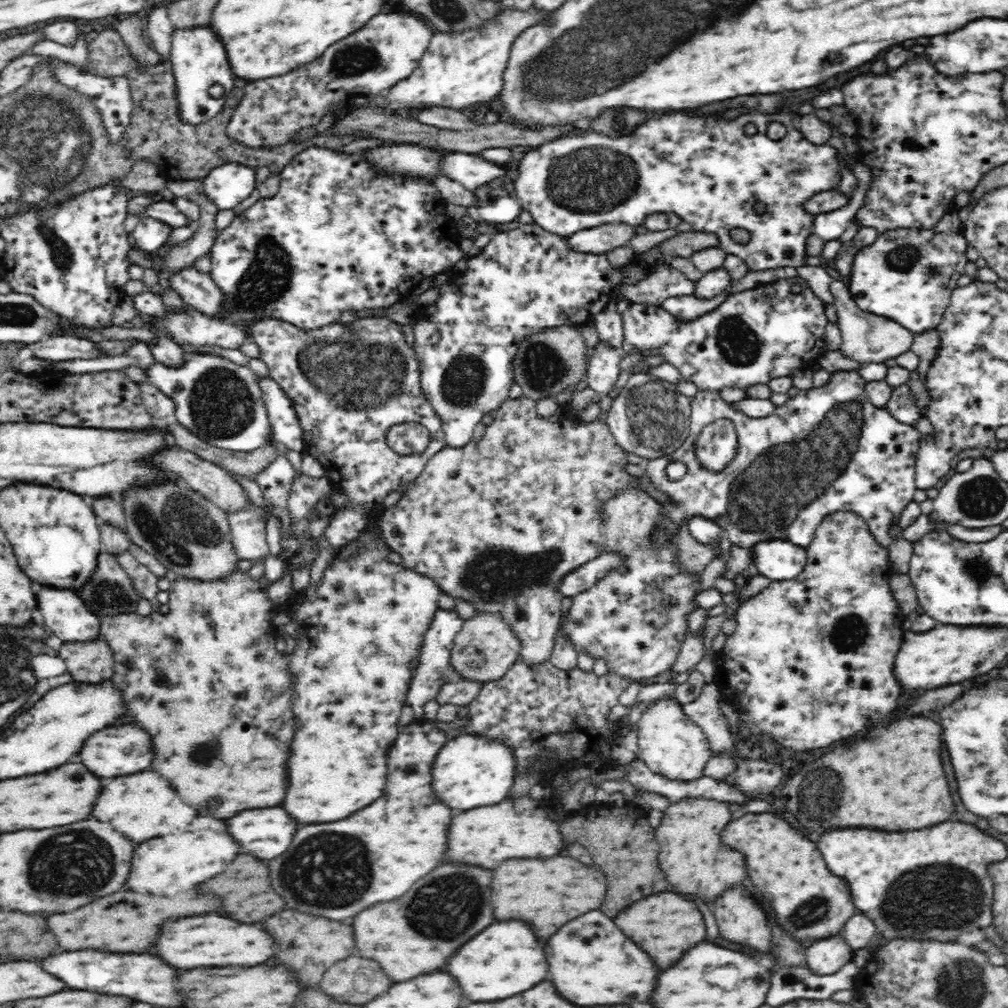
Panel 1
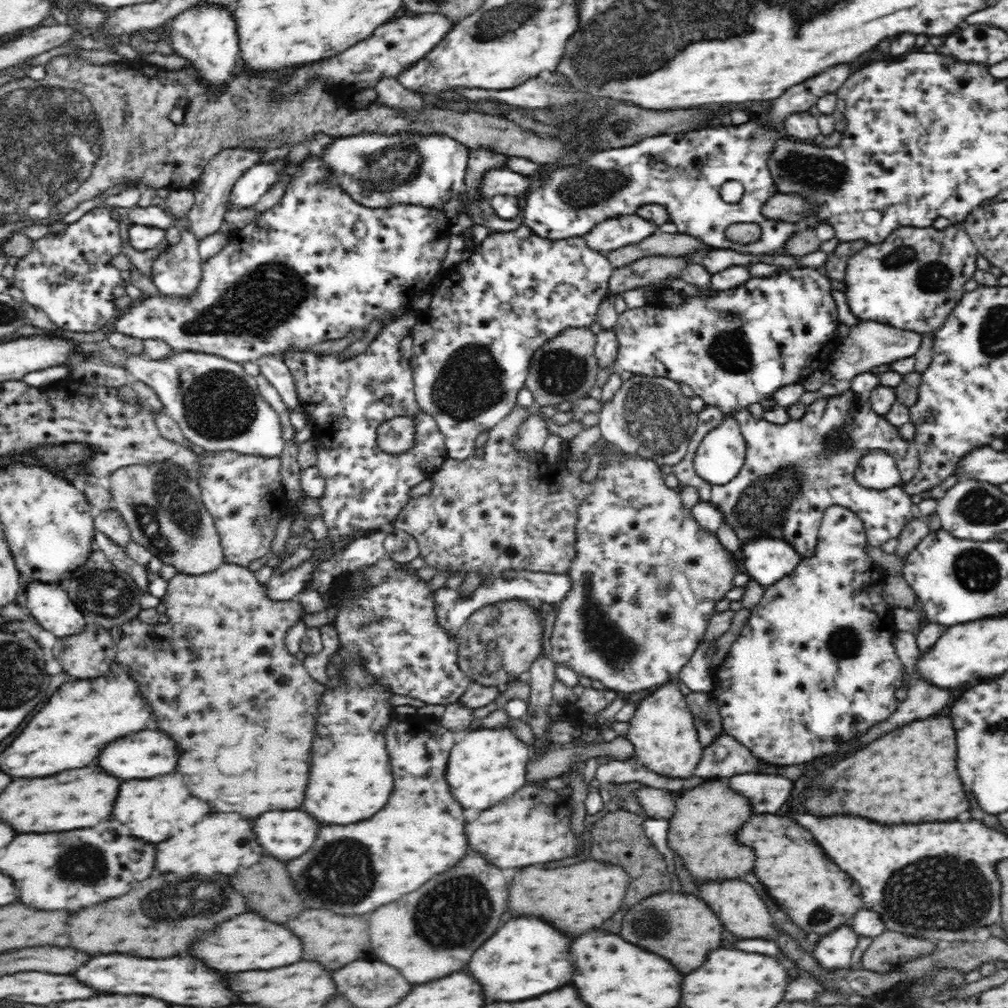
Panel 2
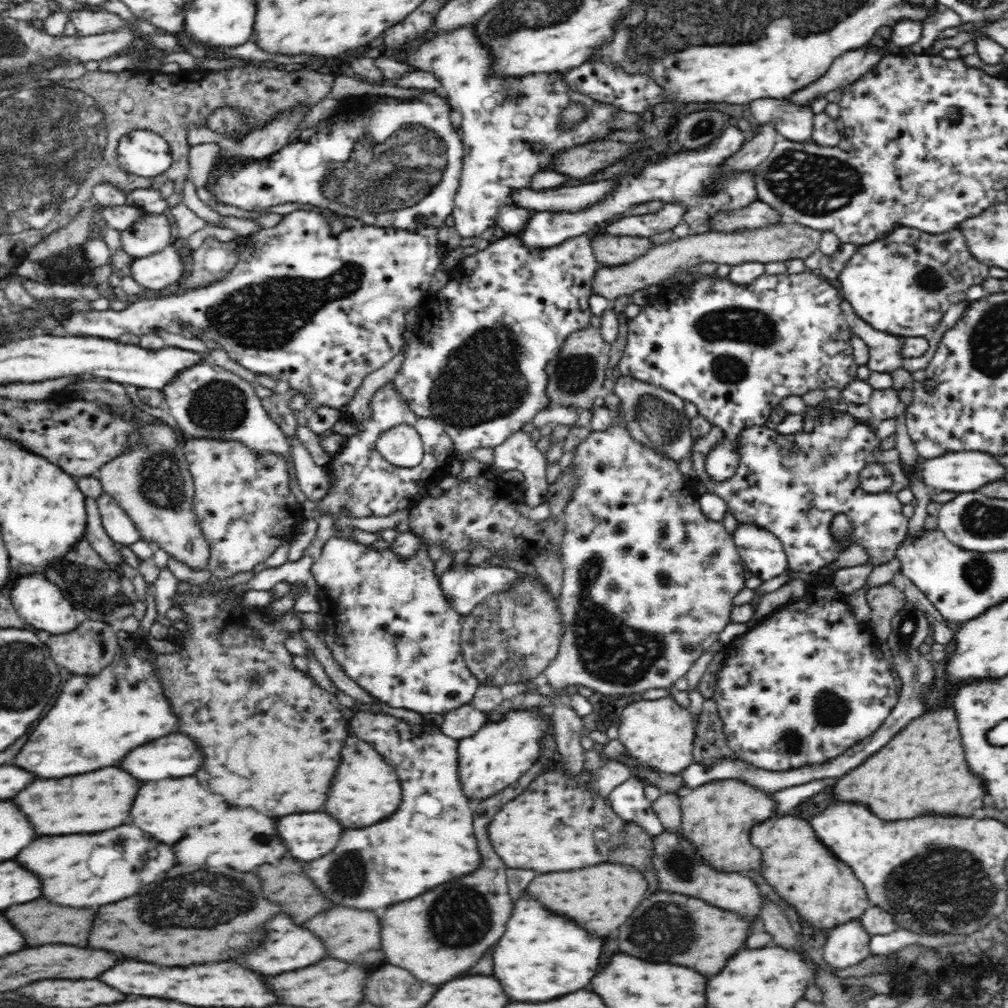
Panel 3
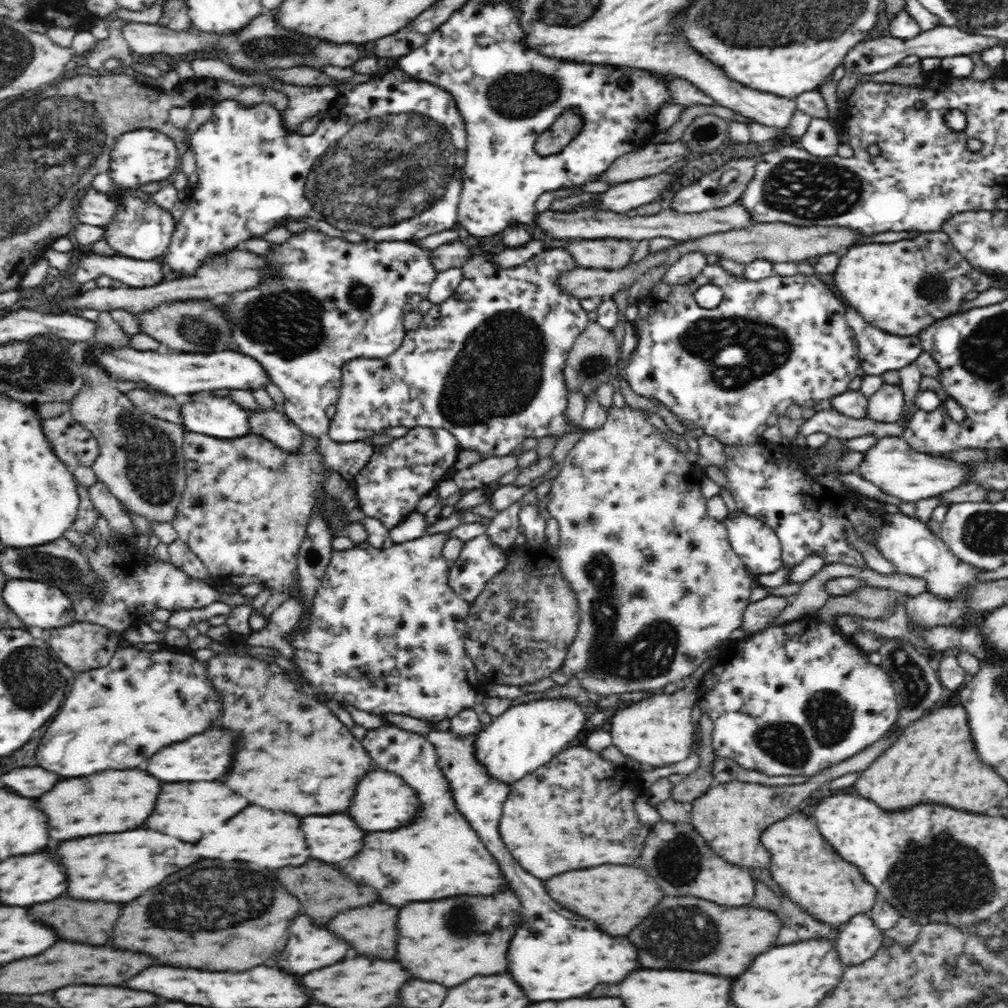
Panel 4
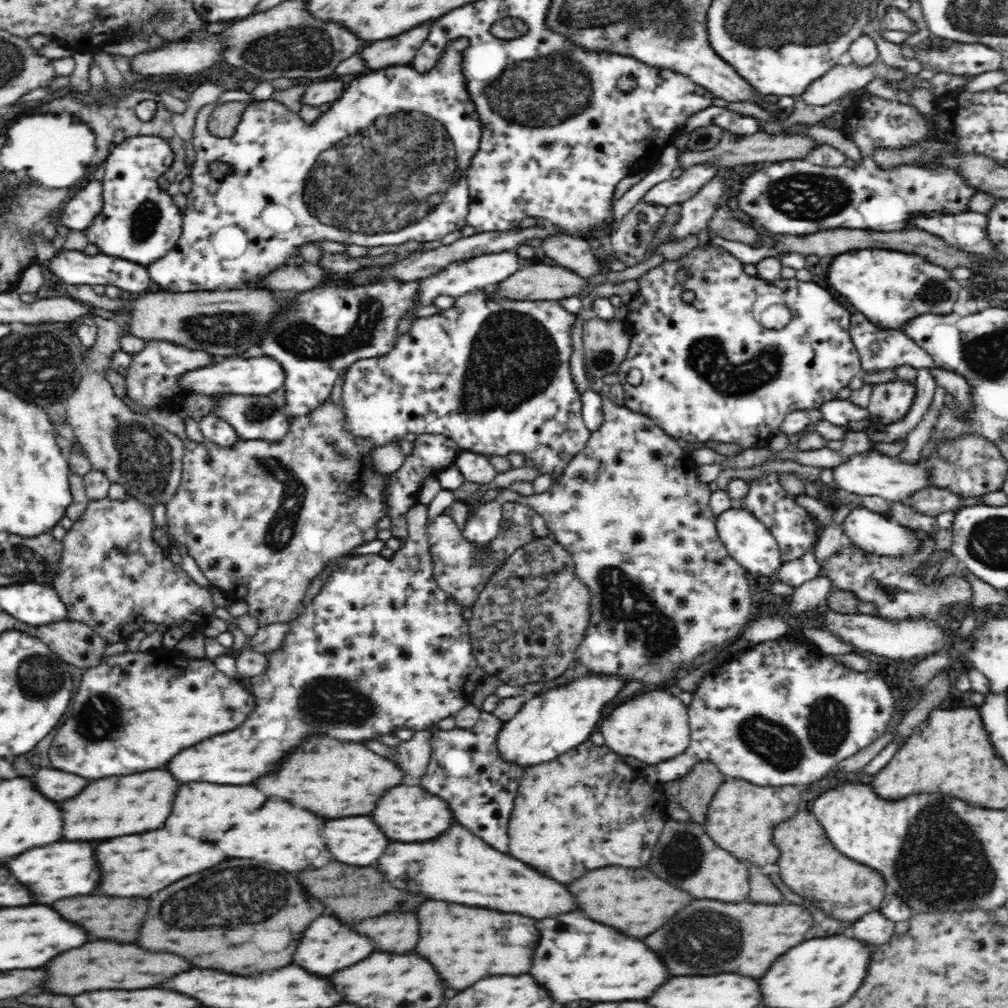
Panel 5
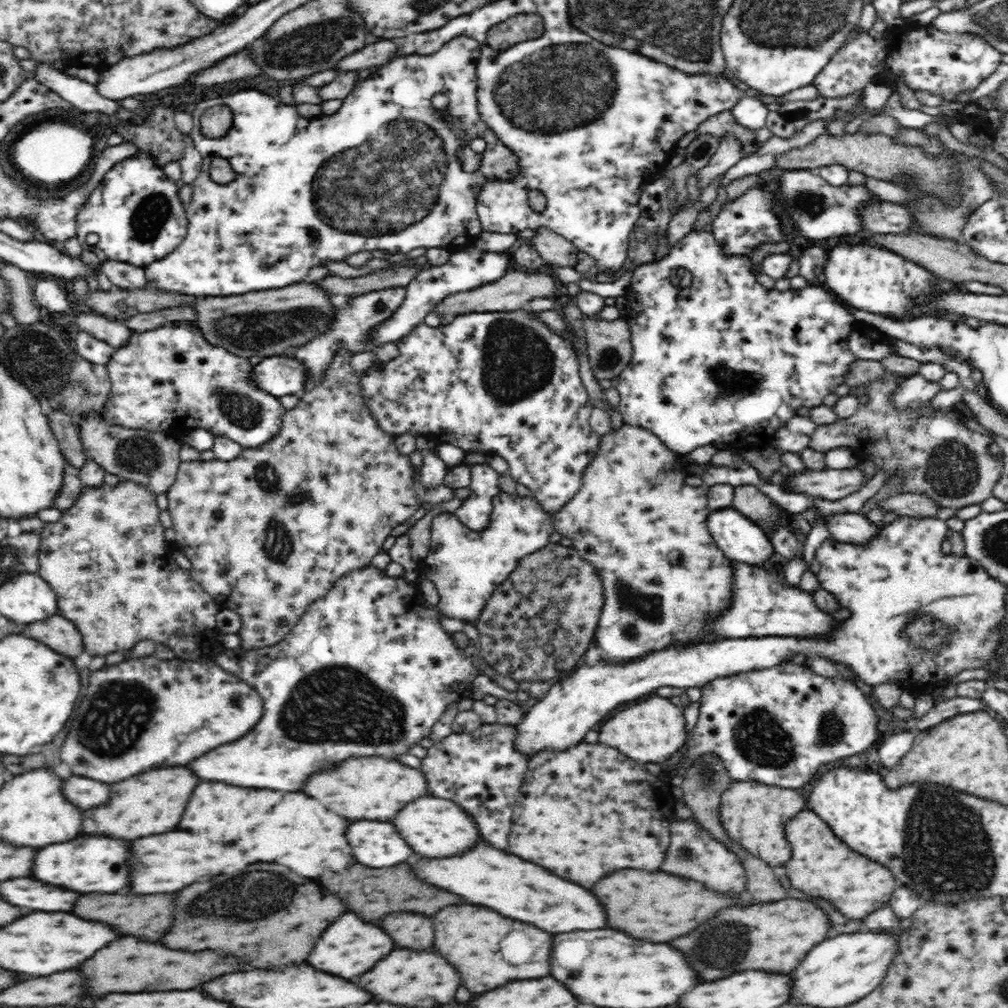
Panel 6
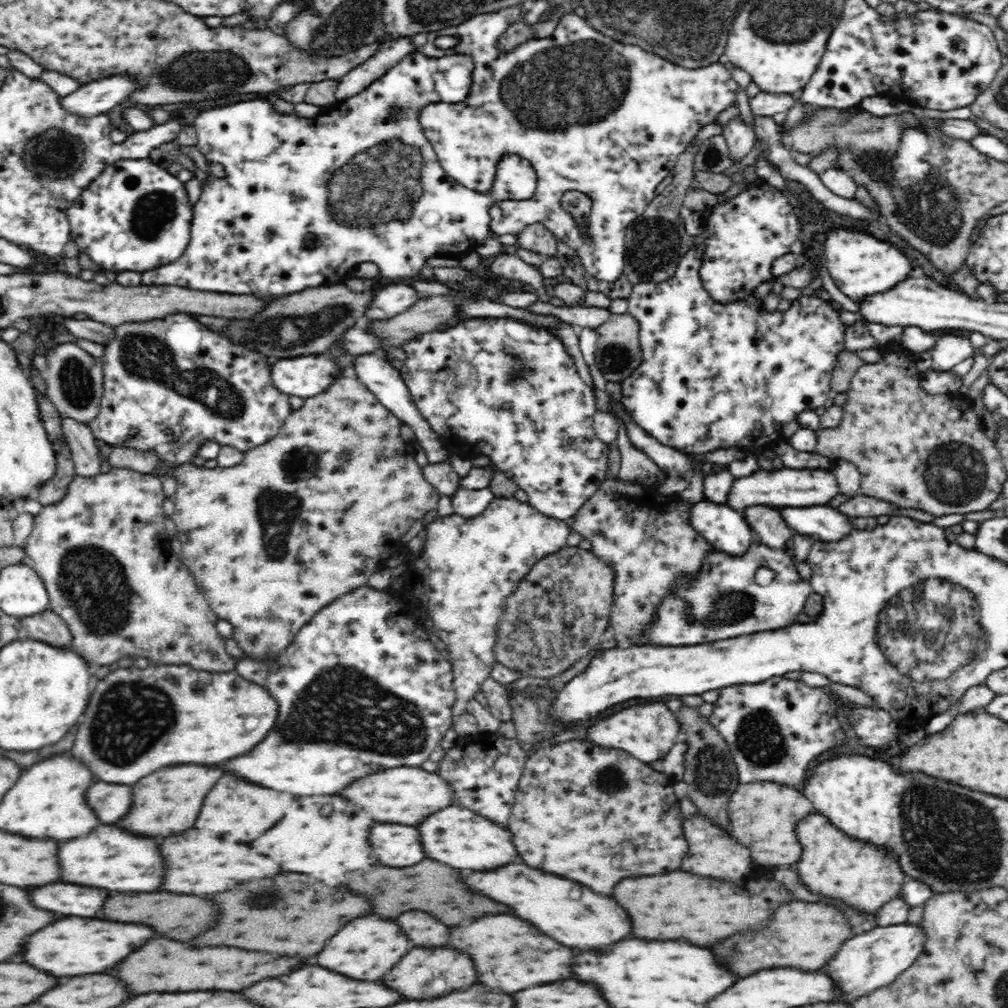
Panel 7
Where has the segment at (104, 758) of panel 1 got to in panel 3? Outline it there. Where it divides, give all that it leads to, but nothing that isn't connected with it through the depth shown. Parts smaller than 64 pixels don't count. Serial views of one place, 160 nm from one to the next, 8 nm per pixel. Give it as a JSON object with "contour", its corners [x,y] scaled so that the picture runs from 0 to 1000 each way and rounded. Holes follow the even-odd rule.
{"contour":[[[169,728],[143,738],[131,744],[121,756],[125,766],[143,776],[192,770],[192,760],[196,760],[196,748],[192,748],[192,740],[188,740],[185,728]]]}

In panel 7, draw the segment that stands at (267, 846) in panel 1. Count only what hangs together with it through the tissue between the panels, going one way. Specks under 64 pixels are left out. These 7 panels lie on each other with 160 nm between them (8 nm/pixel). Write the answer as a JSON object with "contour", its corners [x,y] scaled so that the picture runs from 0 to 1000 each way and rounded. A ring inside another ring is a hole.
{"contour":[[[373,817],[367,825],[367,835],[383,859],[404,860],[419,853],[419,839],[415,839],[409,819]]]}

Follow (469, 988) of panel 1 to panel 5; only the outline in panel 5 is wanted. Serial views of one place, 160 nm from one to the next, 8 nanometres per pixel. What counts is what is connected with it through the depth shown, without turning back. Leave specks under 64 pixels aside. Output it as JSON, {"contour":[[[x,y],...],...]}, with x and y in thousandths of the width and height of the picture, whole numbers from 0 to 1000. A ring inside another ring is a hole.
{"contour":[[[558,907],[554,911],[542,911],[534,915],[536,937],[530,948],[526,966],[546,982],[552,994],[619,994],[637,992],[637,986],[645,986],[657,970],[663,970],[661,958],[649,950],[637,933],[627,933],[613,927],[609,921],[575,911],[573,907]]]}

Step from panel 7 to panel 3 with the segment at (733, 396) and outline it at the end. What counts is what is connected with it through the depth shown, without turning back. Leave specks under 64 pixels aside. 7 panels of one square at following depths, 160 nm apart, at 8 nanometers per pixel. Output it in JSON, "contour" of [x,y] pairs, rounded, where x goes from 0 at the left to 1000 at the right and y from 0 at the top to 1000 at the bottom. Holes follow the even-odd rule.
{"contour":[[[800,268],[794,272],[782,273],[765,273],[760,270],[756,271],[748,280],[740,282],[730,282],[721,276],[712,276],[709,273],[704,275],[696,275],[687,281],[672,281],[667,285],[657,285],[646,300],[643,300],[631,315],[624,317],[623,337],[617,355],[614,357],[613,364],[617,372],[627,374],[629,376],[637,376],[644,380],[649,380],[659,384],[659,386],[667,388],[667,390],[675,392],[681,399],[686,399],[690,403],[692,412],[698,414],[705,423],[710,423],[718,428],[720,432],[720,439],[726,446],[730,445],[728,440],[735,433],[735,429],[742,424],[760,422],[766,405],[783,393],[798,393],[805,387],[820,385],[831,385],[833,388],[843,381],[850,374],[850,366],[852,363],[847,358],[845,351],[846,335],[845,327],[839,320],[839,315],[835,311],[834,302],[837,300],[833,296],[831,288],[825,285],[818,276],[813,276],[812,270]]]}

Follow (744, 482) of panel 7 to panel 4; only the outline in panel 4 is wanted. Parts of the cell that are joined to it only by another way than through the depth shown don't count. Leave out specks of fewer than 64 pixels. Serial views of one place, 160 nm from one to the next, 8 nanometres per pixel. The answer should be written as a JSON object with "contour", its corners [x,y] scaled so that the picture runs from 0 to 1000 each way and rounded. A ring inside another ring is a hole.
{"contour":[[[895,434],[871,436],[867,443],[855,450],[856,455],[848,465],[849,470],[867,482],[871,482],[877,490],[891,494],[893,498],[908,499],[915,494],[938,489],[960,478],[956,460],[938,456],[932,451],[907,447]]]}

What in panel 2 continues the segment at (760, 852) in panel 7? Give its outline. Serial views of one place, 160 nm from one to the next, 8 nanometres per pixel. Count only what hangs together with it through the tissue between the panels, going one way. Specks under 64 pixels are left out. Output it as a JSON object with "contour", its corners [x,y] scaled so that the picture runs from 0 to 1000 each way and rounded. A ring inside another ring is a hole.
{"contour":[[[704,774],[671,788],[671,803],[664,813],[662,831],[664,831],[664,840],[667,842],[668,849],[671,849],[671,855],[673,855],[673,847],[679,853],[679,859],[673,859],[673,863],[677,863],[681,871],[726,873],[746,865],[748,861],[748,847],[744,847],[744,843],[728,835],[728,823],[732,823],[732,819],[736,819],[736,815],[744,812],[746,804],[742,794],[736,792],[734,788],[728,788],[730,785],[723,777]]]}

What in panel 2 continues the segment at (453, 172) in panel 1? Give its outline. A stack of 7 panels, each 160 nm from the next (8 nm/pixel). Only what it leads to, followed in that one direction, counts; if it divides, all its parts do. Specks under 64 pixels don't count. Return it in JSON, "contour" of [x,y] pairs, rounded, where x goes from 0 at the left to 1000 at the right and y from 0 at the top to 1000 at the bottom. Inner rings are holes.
{"contour":[[[488,168],[479,177],[477,189],[481,194],[508,193],[517,197],[525,188],[526,178],[507,168]]]}

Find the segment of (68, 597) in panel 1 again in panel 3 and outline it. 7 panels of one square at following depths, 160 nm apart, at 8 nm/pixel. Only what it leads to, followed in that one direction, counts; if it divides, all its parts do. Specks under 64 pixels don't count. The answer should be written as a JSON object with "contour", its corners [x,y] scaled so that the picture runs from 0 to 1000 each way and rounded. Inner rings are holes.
{"contour":[[[41,568],[20,573],[16,579],[12,579],[12,583],[14,585],[10,587],[10,593],[12,593],[12,599],[14,599],[16,607],[28,619],[32,619],[34,623],[46,625],[50,629],[65,629],[78,620],[80,609],[73,603],[71,597],[66,594],[66,589],[52,577],[48,577]]]}

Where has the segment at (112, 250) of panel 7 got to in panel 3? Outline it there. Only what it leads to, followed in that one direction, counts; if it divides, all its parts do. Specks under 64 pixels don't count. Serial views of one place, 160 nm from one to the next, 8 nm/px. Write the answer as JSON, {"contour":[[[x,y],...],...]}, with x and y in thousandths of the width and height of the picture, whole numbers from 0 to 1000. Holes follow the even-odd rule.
{"contour":[[[133,129],[121,136],[116,158],[121,170],[142,176],[155,176],[172,162],[168,143],[150,129]],[[143,212],[131,224],[119,229],[120,246],[133,257],[155,252],[164,244],[173,242],[174,239],[174,224],[171,219],[166,217],[165,213]]]}

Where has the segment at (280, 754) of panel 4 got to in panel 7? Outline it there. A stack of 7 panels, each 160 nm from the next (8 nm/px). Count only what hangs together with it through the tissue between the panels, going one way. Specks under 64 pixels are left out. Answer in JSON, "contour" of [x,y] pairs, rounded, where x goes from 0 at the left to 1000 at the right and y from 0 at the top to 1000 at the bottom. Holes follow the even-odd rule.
{"contour":[[[395,760],[387,764],[379,764],[367,768],[359,774],[347,778],[337,790],[353,796],[359,804],[363,804],[373,815],[399,815],[403,819],[411,819],[419,808],[427,808],[427,804],[435,804],[435,800],[452,799],[450,782],[435,767],[421,765],[417,761]]]}

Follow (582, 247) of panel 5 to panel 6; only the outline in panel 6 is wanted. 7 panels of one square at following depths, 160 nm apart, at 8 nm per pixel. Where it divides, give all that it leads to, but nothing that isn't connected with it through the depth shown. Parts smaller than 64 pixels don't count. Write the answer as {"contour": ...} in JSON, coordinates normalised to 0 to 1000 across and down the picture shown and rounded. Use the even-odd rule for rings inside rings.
{"contour":[[[541,224],[532,226],[530,230],[526,235],[526,244],[535,250],[544,263],[567,265],[571,262],[571,250],[574,248],[569,241]]]}

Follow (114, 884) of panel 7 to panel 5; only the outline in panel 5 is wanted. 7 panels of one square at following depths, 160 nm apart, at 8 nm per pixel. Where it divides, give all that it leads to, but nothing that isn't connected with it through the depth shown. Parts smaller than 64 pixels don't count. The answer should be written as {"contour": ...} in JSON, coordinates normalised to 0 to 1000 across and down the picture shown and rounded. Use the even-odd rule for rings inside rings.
{"contour":[[[54,835],[38,843],[28,843],[8,857],[20,877],[30,881],[38,897],[48,897],[65,889],[89,887],[93,871],[89,871],[89,835]]]}

